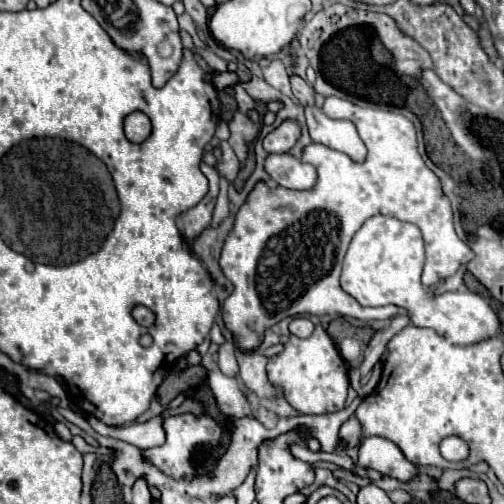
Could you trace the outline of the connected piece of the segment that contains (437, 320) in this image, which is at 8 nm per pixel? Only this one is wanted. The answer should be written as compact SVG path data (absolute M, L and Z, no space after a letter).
M370 217L352 237L342 267L342 289L358 299L362 305L398 305L404 307L412 325L430 327L454 345L474 345L492 339L500 333L500 319L494 307L478 293L450 291L430 297L420 283L420 269L424 267L424 247L420 229L412 223L394 217Z

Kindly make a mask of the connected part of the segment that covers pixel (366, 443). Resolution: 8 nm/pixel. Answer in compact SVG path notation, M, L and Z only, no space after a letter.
M381 437L364 438L360 446L360 465L376 469L384 477L394 477L402 483L418 475L418 467L412 465L404 453L388 439Z

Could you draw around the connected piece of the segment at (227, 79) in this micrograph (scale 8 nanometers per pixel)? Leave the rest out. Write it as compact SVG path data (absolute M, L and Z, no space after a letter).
M216 72L213 75L213 84L216 86L218 91L223 91L223 89L227 86L231 86L235 84L238 80L238 76L236 72Z

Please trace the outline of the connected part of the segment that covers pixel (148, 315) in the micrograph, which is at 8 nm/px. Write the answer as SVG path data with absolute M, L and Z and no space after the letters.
M136 305L136 307L132 309L132 317L134 317L136 323L140 323L140 325L152 325L152 323L154 323L154 313L152 313L150 309L142 307L142 305Z

